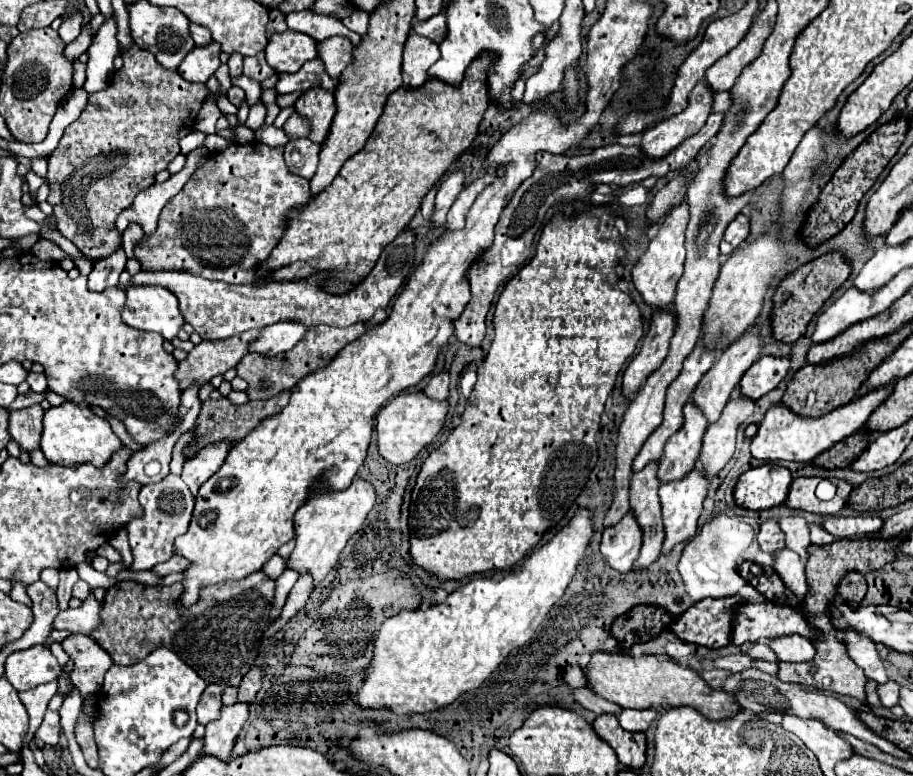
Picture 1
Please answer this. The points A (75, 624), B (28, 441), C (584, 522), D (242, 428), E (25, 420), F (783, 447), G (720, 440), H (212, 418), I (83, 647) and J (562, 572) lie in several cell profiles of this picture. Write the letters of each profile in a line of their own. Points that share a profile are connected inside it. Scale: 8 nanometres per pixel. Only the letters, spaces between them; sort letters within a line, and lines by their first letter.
A
B E
C J
D H
F
G
I

